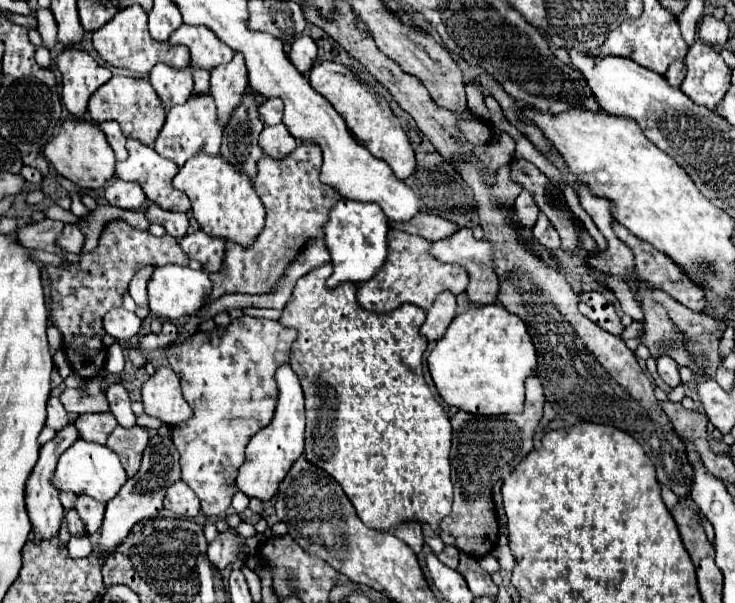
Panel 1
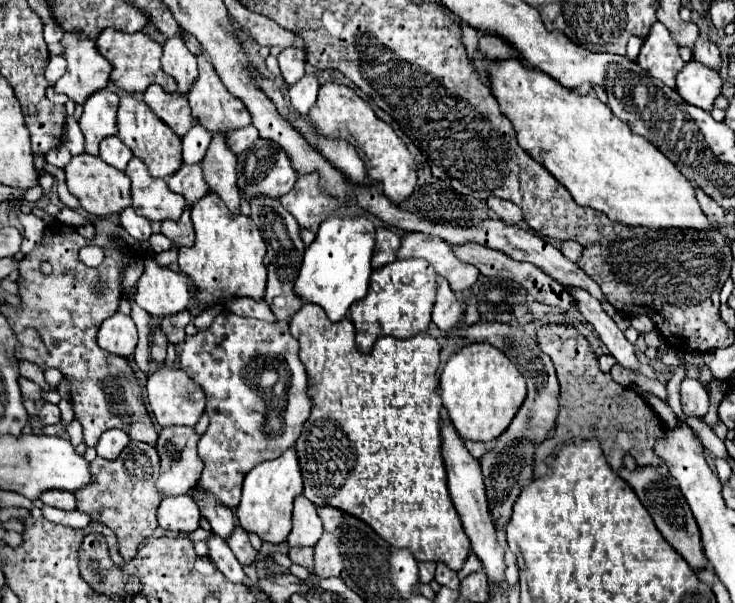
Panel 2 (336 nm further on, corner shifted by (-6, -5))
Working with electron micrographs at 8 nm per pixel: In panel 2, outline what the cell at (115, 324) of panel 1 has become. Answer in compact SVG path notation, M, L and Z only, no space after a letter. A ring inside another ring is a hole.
M116 311L112 317L108 317L98 333L98 345L106 349L108 353L120 355L120 357L130 357L136 349L138 335L136 335L136 325L130 319L130 315L124 315Z

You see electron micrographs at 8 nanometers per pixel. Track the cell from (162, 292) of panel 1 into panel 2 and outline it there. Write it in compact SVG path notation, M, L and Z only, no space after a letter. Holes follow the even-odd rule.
M154 259L144 263L144 273L138 279L138 293L134 301L150 315L164 317L188 307L194 297L190 279L180 271L158 267Z

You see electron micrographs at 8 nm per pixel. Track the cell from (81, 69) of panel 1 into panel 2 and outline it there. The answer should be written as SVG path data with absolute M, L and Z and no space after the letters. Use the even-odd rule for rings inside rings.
M98 89L84 103L84 113L80 117L80 129L86 137L86 153L98 155L98 143L104 137L116 135L116 111L118 95L108 89Z

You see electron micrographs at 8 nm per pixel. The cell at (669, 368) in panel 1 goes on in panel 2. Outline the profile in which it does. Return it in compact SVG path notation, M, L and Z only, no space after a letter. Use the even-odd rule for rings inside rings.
M684 377L680 385L680 399L682 411L692 417L702 417L708 411L708 393L698 379Z

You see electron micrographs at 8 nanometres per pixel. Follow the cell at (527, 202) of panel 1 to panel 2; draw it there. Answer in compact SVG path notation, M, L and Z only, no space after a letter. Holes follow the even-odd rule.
M490 197L486 203L502 221L506 221L510 225L518 225L522 221L522 211L518 209L518 205L510 203L510 201L498 199L498 197Z

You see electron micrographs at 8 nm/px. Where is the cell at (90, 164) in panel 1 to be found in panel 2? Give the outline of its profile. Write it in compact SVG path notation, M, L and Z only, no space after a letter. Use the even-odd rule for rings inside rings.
M88 153L74 155L70 163L64 167L64 173L66 173L68 191L74 197L78 197L82 209L86 209L88 213L96 217L108 217L108 215L120 213L132 203L130 201L130 177L124 171L118 171L110 167L108 163L104 163L100 157L94 157Z

